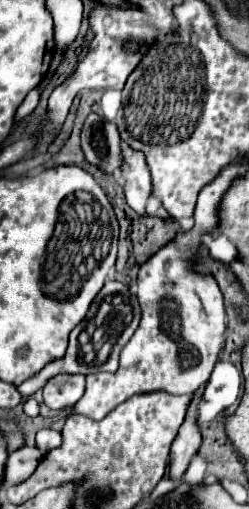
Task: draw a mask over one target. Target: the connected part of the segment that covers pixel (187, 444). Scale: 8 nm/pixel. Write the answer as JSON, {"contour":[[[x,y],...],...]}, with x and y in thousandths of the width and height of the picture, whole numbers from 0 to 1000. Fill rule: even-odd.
{"contour":[[[779,772],[779,784],[755,796],[755,815],[715,847],[715,859],[691,870],[691,882],[683,882],[683,933],[691,933],[691,941],[723,941],[723,933],[747,925],[771,894],[803,878],[803,862],[811,862],[803,839],[795,839],[795,827],[779,823],[803,788],[811,788],[811,780],[795,772]]]}

